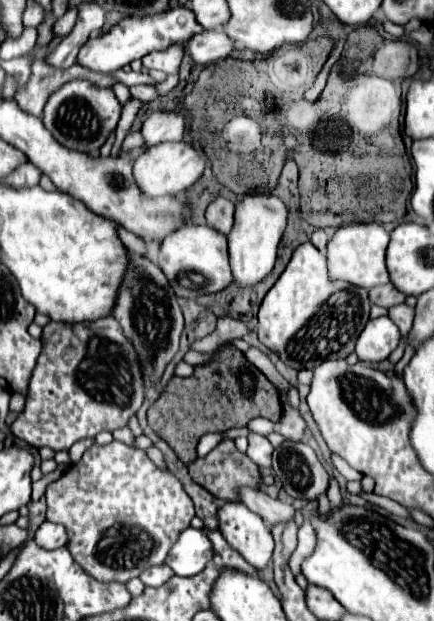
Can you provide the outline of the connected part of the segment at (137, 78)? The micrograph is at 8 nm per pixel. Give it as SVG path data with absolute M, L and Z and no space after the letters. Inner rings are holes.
M116 70L112 72L112 76L126 84L126 86L136 86L136 84L154 84L154 78L150 74L144 74L144 72L124 72L124 70Z

